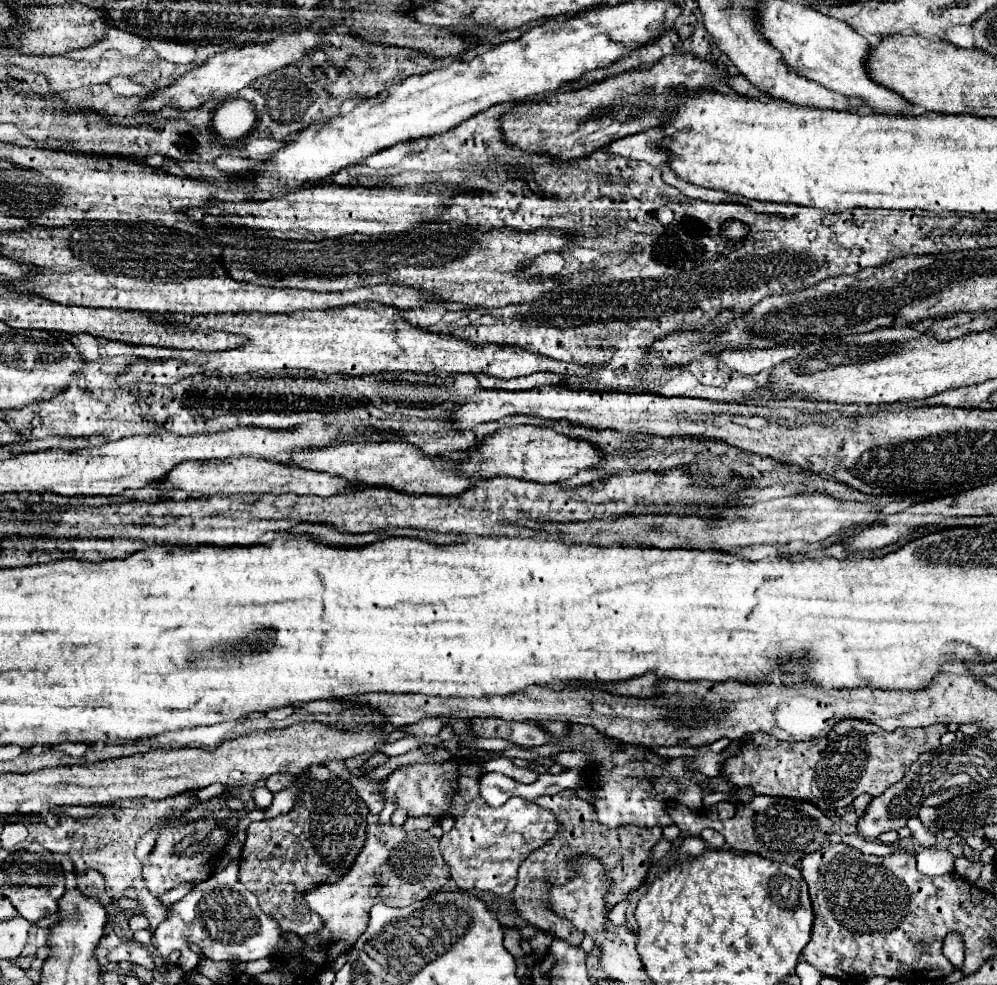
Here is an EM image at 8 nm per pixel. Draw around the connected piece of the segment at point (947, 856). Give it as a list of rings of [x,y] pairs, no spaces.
[[[924,848],[918,852],[918,872],[938,876],[954,870],[954,856],[948,850]]]

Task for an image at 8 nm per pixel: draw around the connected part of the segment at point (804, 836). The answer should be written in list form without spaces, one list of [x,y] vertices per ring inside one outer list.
[[[754,796],[750,804],[740,804],[736,810],[736,816],[730,820],[712,820],[704,811],[690,811],[681,805],[670,805],[667,808],[674,824],[682,832],[691,835],[700,835],[705,828],[714,828],[724,834],[726,844],[732,850],[738,852],[754,852],[768,860],[776,862],[788,862],[788,864],[800,864],[800,858],[804,858],[808,852],[814,852],[816,848],[824,846],[828,836],[832,834],[832,820],[820,812],[814,804],[794,802],[794,800],[782,800],[774,796]]]

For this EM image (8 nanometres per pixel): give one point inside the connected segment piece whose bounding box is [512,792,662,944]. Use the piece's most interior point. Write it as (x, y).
(625, 851)

